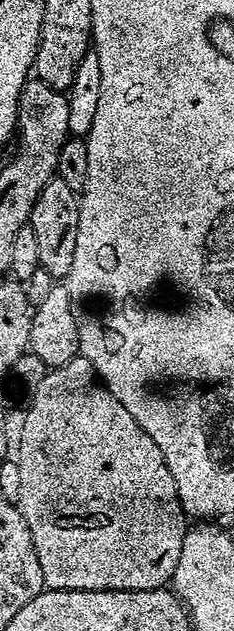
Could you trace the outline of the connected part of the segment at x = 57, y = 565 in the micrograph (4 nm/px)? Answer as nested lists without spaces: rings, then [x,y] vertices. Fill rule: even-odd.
[[[81,354],[75,356],[73,362],[65,362],[65,366],[47,371],[45,382],[37,386],[28,404],[31,405],[23,416],[23,429],[19,432],[17,463],[21,470],[21,490],[17,507],[25,518],[25,526],[29,526],[29,534],[37,550],[37,562],[41,562],[44,585],[60,592],[140,592],[170,585],[171,575],[177,570],[177,558],[181,558],[181,542],[185,542],[189,517],[181,506],[177,482],[173,482],[173,474],[169,474],[169,466],[165,466],[165,454],[161,454],[157,442],[153,442],[153,438],[141,430],[137,418],[133,418],[133,414],[129,414],[129,410],[117,402],[117,398],[96,374],[93,365]]]

